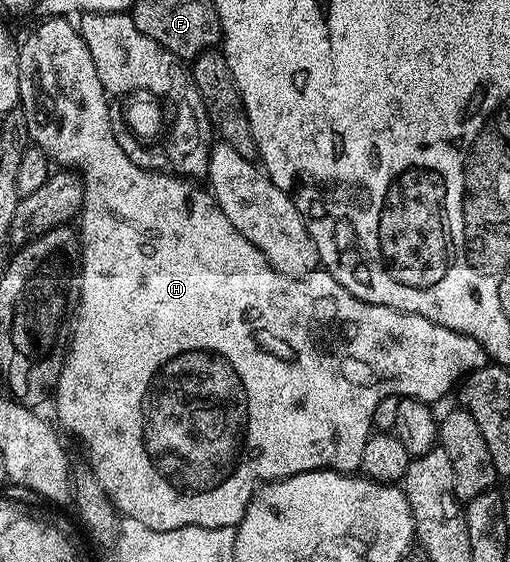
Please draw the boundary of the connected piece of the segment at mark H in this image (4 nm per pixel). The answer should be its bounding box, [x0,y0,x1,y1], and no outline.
[17,17,487,531]

